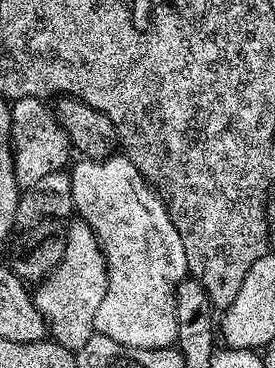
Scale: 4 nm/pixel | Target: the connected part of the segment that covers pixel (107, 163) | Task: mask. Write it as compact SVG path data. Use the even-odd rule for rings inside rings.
M113 153L107 159L81 158L79 162L70 171L72 206L75 214L92 228L103 244L107 259L108 288L102 305L95 314L95 334L105 335L110 337L110 341L118 341L122 345L138 349L173 346L178 337L176 290L188 275L188 262L186 249L182 249L182 237L178 237L178 229L172 224L165 200L153 191L139 169L123 153Z

